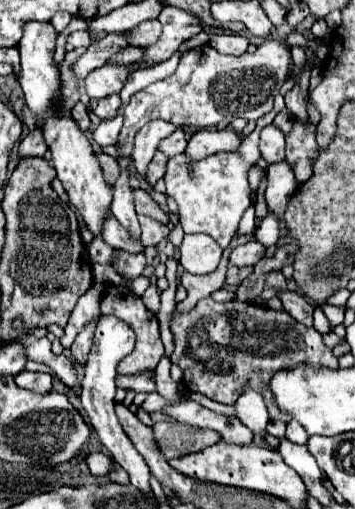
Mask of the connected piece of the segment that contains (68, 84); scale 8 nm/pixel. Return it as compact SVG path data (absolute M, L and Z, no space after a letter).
M76 48L72 52L66 52L64 62L60 64L60 74L62 74L62 102L66 108L72 108L76 102L80 102L82 94L84 94L84 80L76 80L76 76L72 76L72 64L86 52L86 48Z

